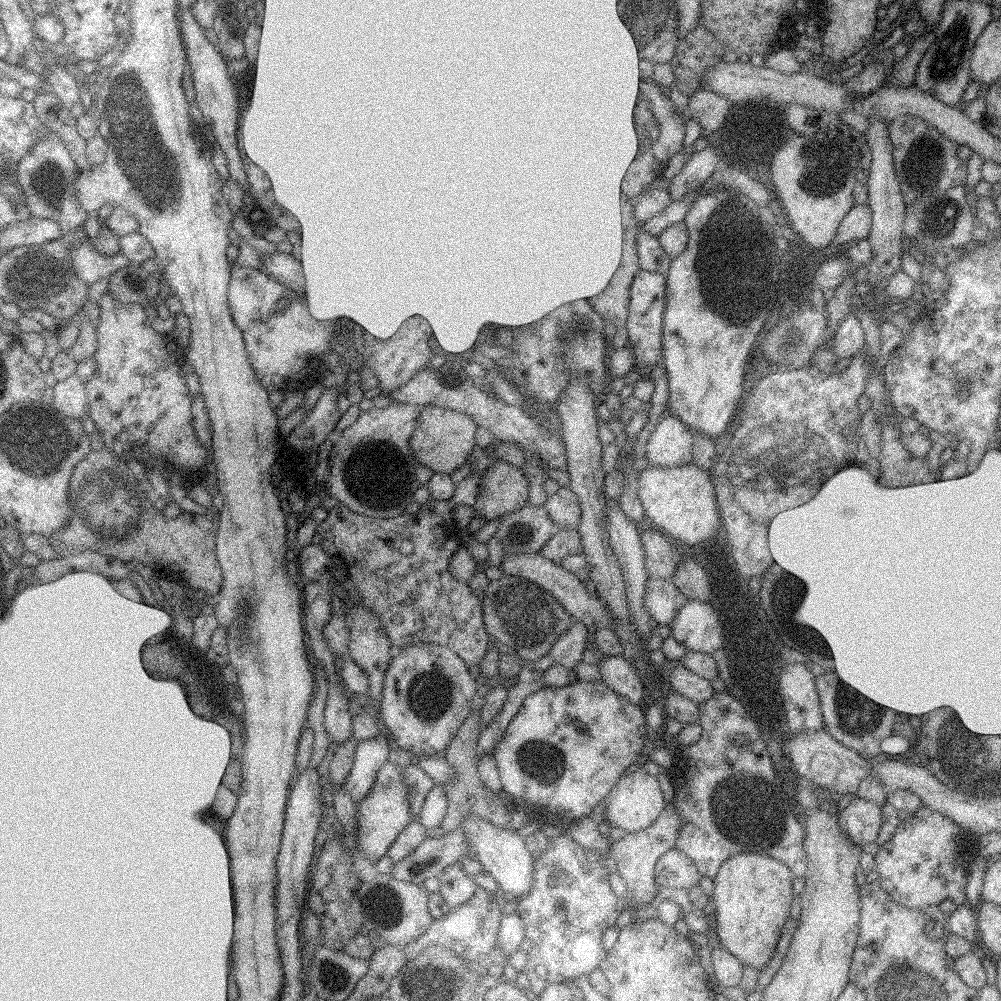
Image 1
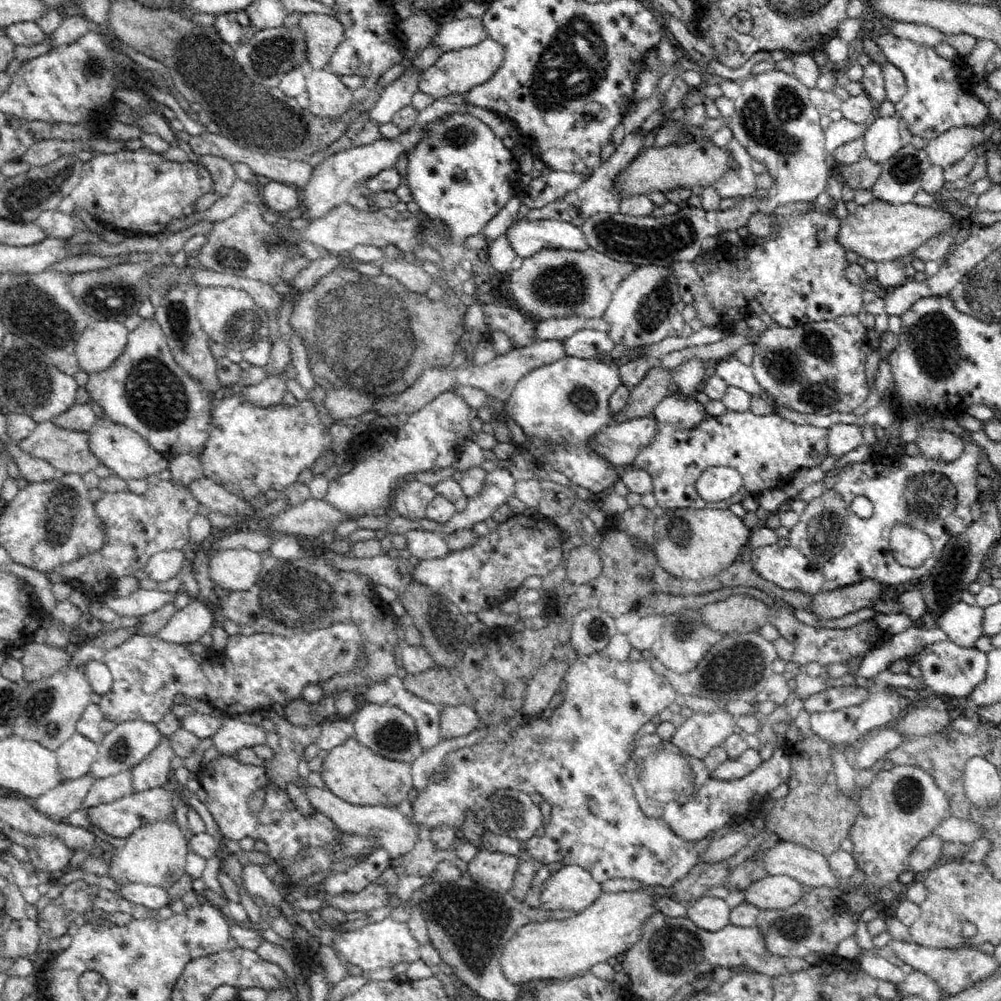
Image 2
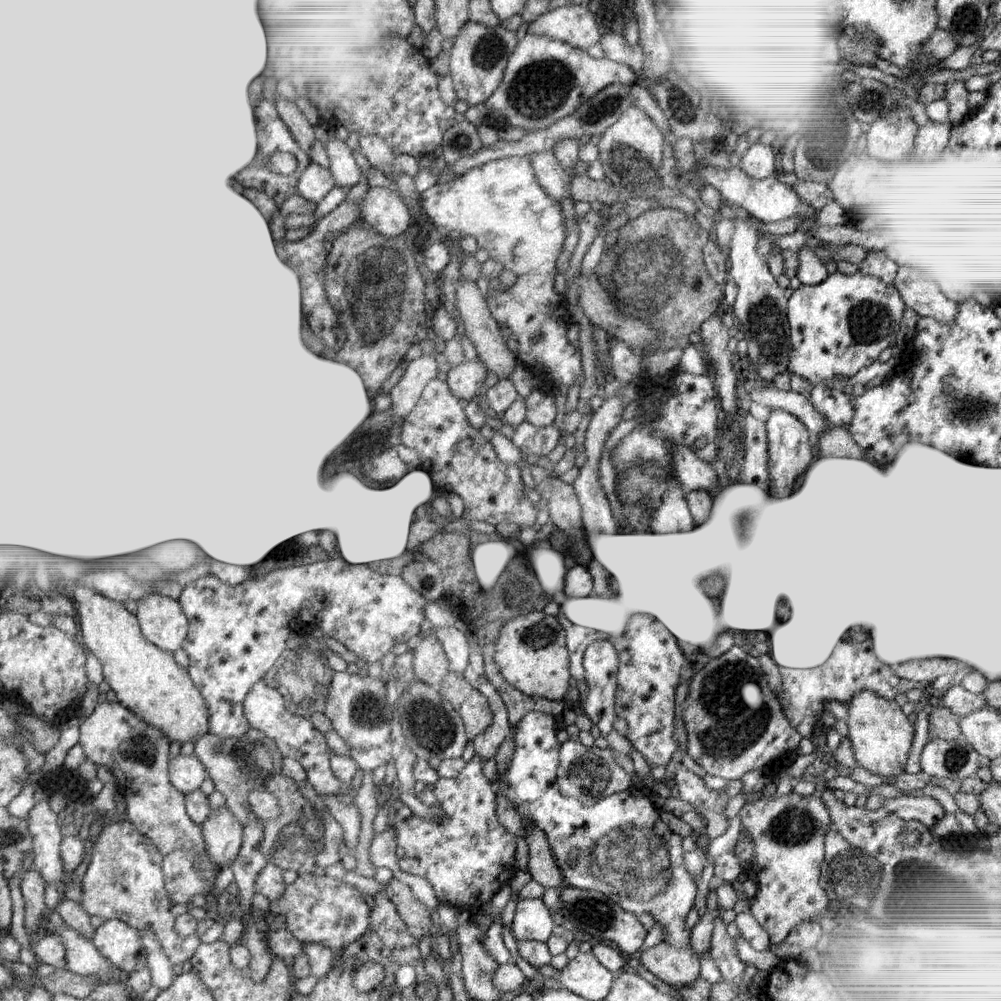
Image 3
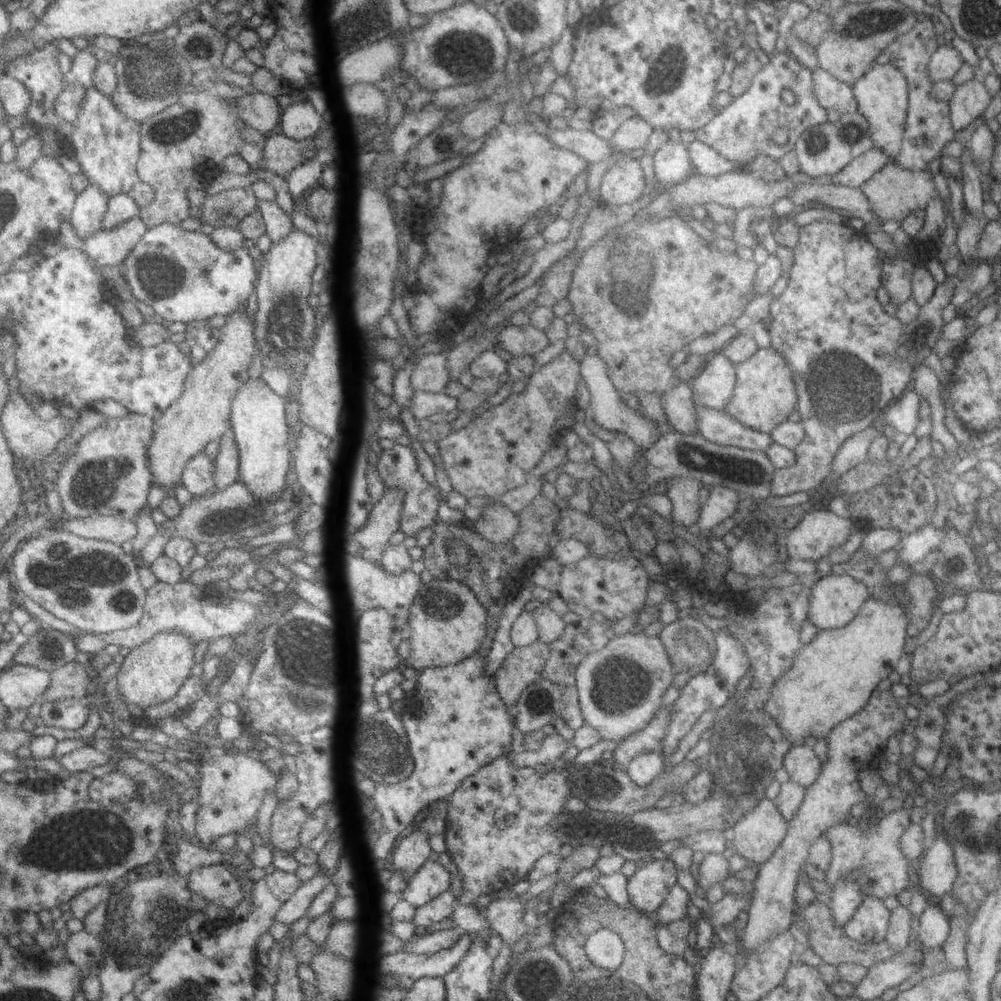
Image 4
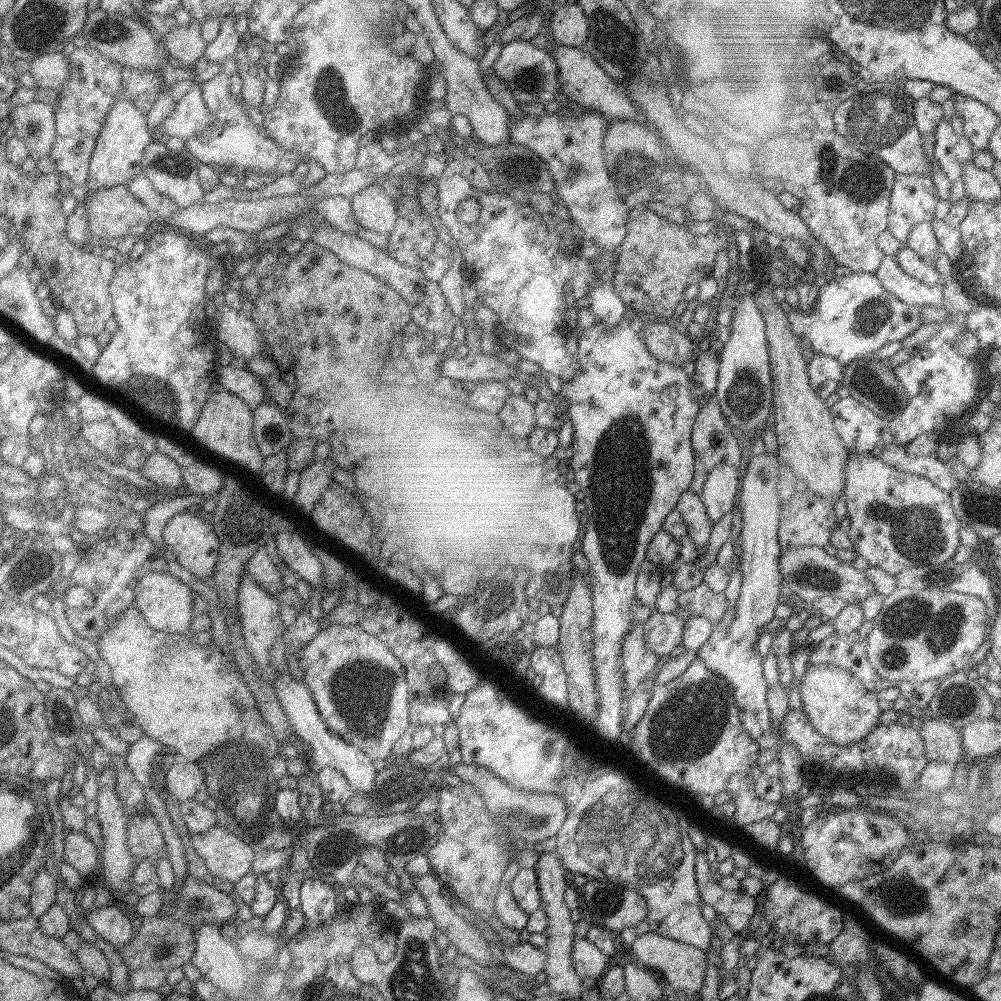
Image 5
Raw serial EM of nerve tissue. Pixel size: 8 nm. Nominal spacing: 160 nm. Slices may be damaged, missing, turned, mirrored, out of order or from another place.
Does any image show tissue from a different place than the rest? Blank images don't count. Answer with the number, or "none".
1

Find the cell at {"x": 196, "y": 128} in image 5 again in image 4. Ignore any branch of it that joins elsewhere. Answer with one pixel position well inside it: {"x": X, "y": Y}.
{"x": 831, "y": 95}

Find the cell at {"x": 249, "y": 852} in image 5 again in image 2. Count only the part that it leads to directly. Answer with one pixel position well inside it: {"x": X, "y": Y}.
{"x": 773, "y": 892}

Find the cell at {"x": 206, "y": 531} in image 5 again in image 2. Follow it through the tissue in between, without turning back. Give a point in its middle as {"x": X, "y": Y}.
{"x": 497, "y": 872}

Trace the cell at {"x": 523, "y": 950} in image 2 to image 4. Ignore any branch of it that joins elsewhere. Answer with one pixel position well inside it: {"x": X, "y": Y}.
{"x": 832, "y": 677}

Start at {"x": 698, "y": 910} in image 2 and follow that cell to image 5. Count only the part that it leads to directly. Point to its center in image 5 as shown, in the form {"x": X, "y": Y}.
{"x": 185, "y": 779}

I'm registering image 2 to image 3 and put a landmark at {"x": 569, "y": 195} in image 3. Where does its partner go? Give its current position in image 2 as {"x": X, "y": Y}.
{"x": 264, "y": 392}

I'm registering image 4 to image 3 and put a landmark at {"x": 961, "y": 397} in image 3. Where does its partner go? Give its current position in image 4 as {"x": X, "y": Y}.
{"x": 65, "y": 348}

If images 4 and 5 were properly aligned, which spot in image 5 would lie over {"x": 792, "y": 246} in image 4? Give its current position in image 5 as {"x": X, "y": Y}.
{"x": 204, "y": 271}

